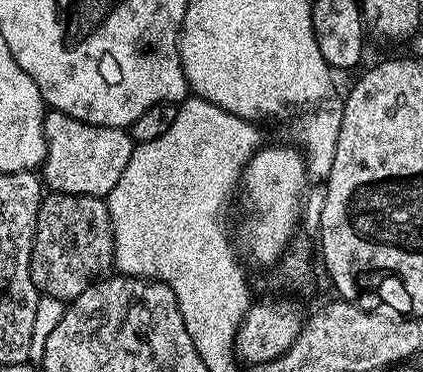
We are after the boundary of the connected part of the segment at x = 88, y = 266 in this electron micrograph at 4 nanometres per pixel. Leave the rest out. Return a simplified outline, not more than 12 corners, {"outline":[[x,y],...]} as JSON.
{"outline":[[47,192],[30,260],[39,294],[75,301],[113,265],[105,200]]}

